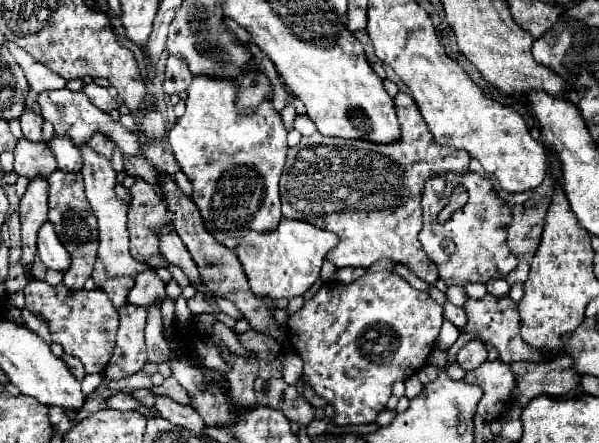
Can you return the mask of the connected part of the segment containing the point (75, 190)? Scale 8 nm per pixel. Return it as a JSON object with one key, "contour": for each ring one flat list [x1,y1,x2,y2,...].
{"contour":[[54,170,48,178,48,184,50,184,50,190,48,190,48,194,50,194,50,198,48,198,48,206,50,206,48,220,54,224,58,238,62,240,62,244,66,246,66,250,72,258,70,268,64,274,64,284,70,290,80,290,94,270,96,250,98,250,98,222,96,222,96,216,92,214,88,200,86,200,84,180,80,178,80,174]]}

